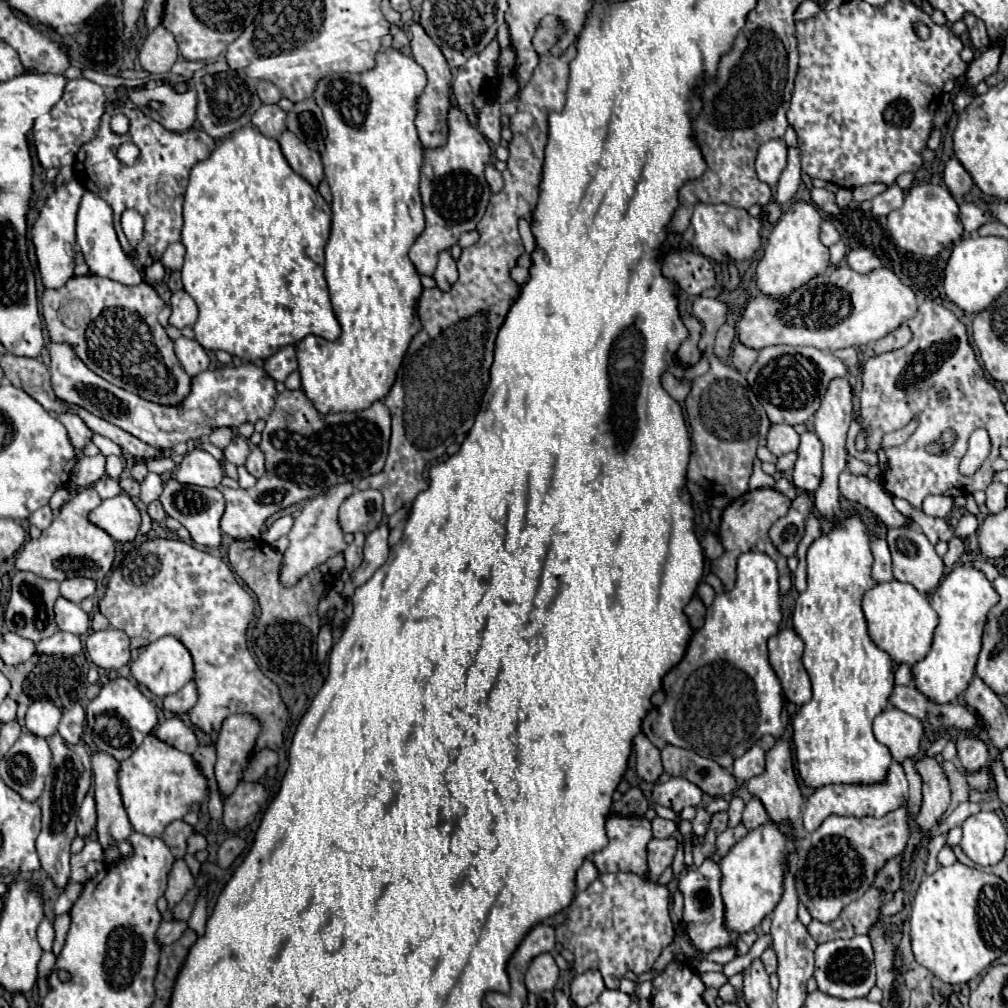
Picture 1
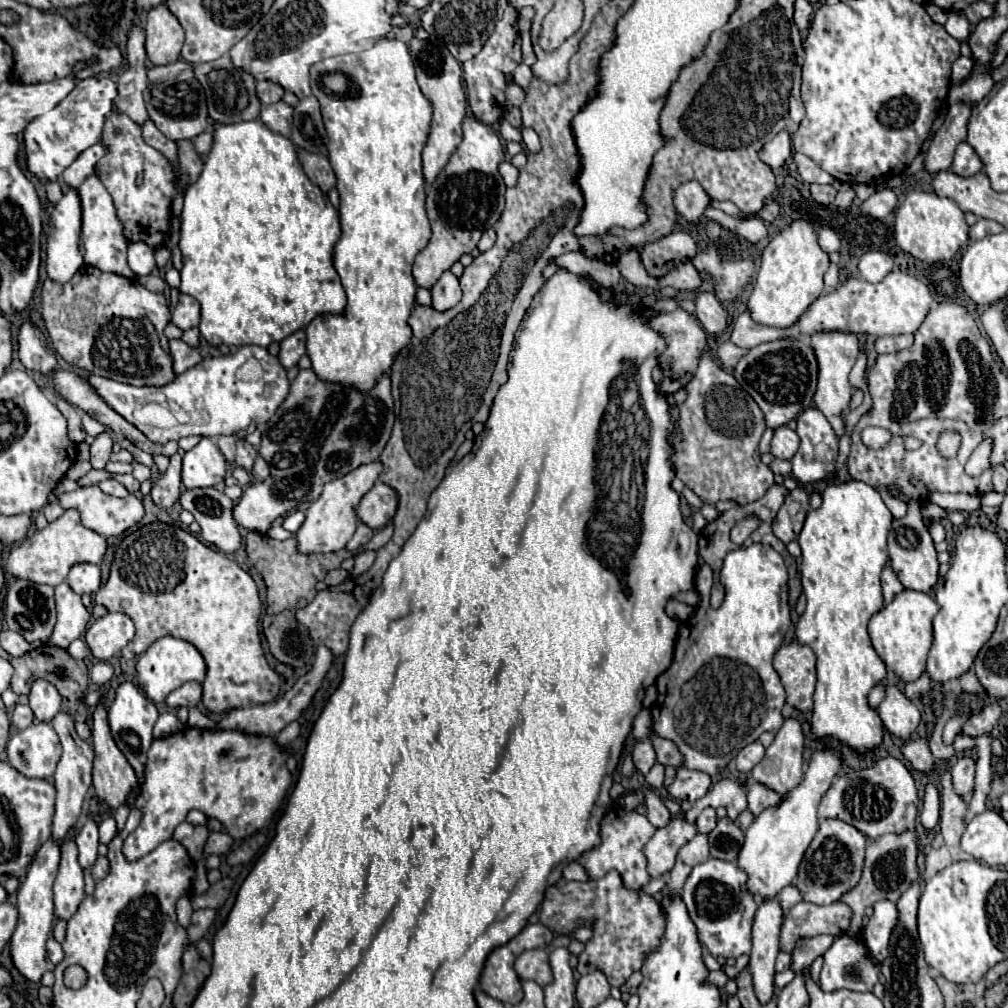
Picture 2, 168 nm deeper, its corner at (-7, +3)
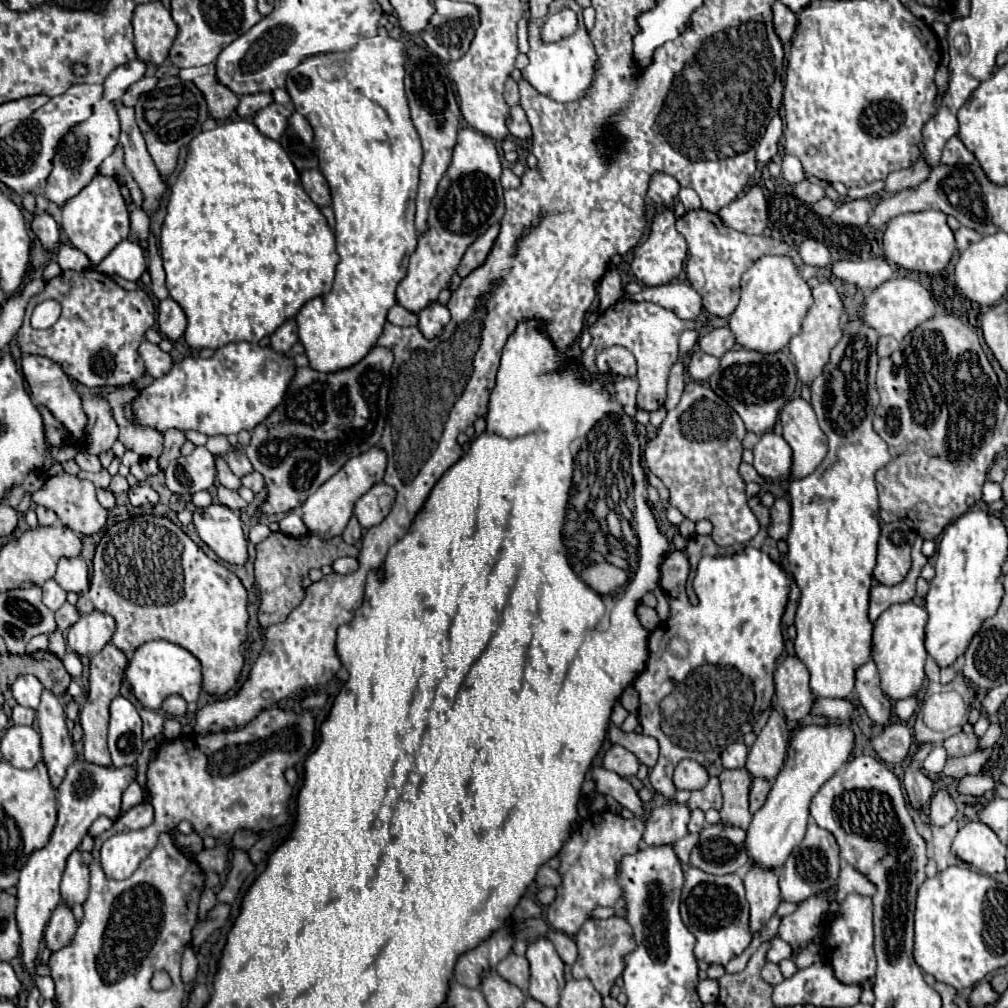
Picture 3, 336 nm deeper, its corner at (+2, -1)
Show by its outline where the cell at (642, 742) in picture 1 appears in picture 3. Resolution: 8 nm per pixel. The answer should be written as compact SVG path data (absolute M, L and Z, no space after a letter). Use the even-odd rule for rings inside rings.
M614 744L604 756L604 768L616 772L622 778L634 776L638 772L638 766L640 766L638 758L630 750L626 750L624 746L618 746L618 744Z

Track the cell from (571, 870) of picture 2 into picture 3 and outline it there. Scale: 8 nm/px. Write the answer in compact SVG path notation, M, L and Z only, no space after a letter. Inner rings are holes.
M544 864L540 870L538 870L538 876L536 876L536 884L538 886L560 886L562 884L562 876L558 874L558 870L554 870L552 866Z

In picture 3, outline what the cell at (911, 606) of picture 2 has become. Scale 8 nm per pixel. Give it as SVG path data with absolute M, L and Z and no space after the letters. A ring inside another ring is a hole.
M914 602L892 604L880 618L874 622L872 636L872 660L878 666L878 674L882 680L882 690L892 700L902 700L914 696L924 682L924 626L926 626L926 610L916 606Z

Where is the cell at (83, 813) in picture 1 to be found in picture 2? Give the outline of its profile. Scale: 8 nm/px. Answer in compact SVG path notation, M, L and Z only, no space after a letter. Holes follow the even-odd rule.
M87 818L81 828L79 834L75 836L75 844L79 850L77 862L81 868L91 868L95 858L97 858L97 846L99 846L99 834L97 834L97 824L95 820Z

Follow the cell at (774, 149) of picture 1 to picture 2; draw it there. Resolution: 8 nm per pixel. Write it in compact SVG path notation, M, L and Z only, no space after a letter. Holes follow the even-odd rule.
M779 132L771 142L767 142L761 150L761 160L771 168L781 168L791 158L791 136L789 132Z

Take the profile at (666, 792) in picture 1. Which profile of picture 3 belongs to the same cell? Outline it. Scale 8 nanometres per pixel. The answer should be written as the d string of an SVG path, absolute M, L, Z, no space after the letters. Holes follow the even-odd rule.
M682 760L674 770L676 790L700 790L708 782L708 772L696 760Z

